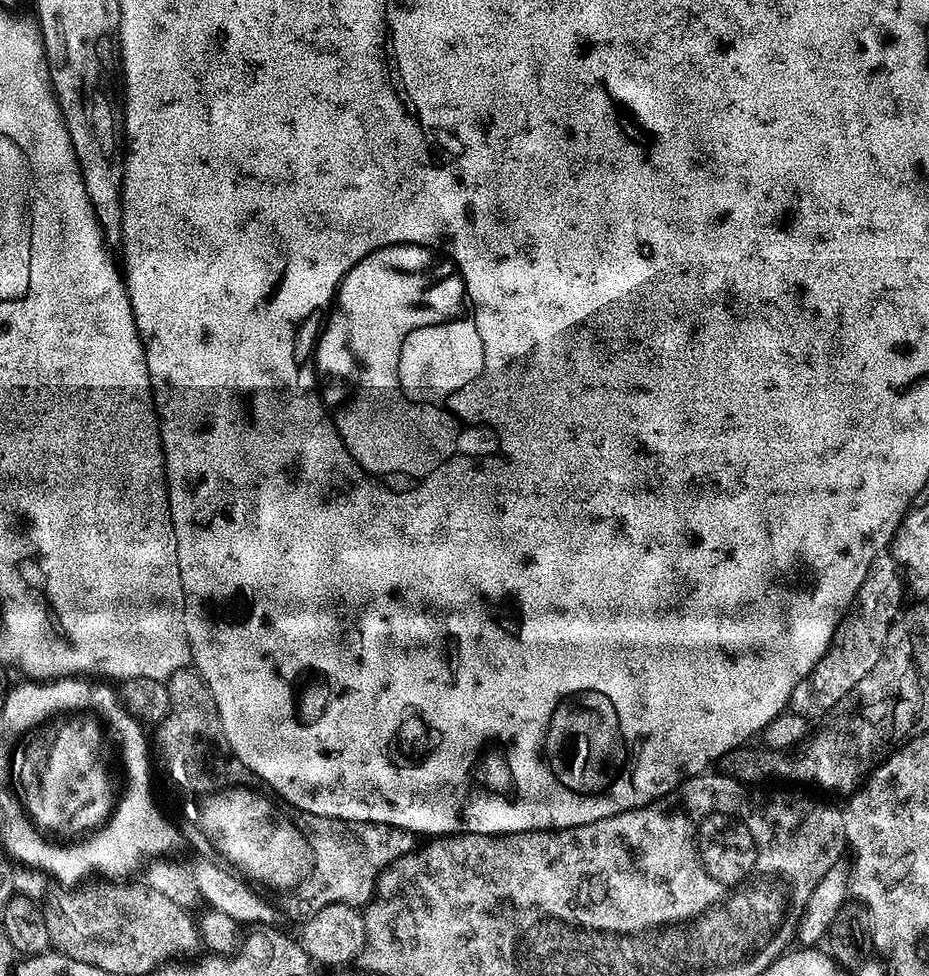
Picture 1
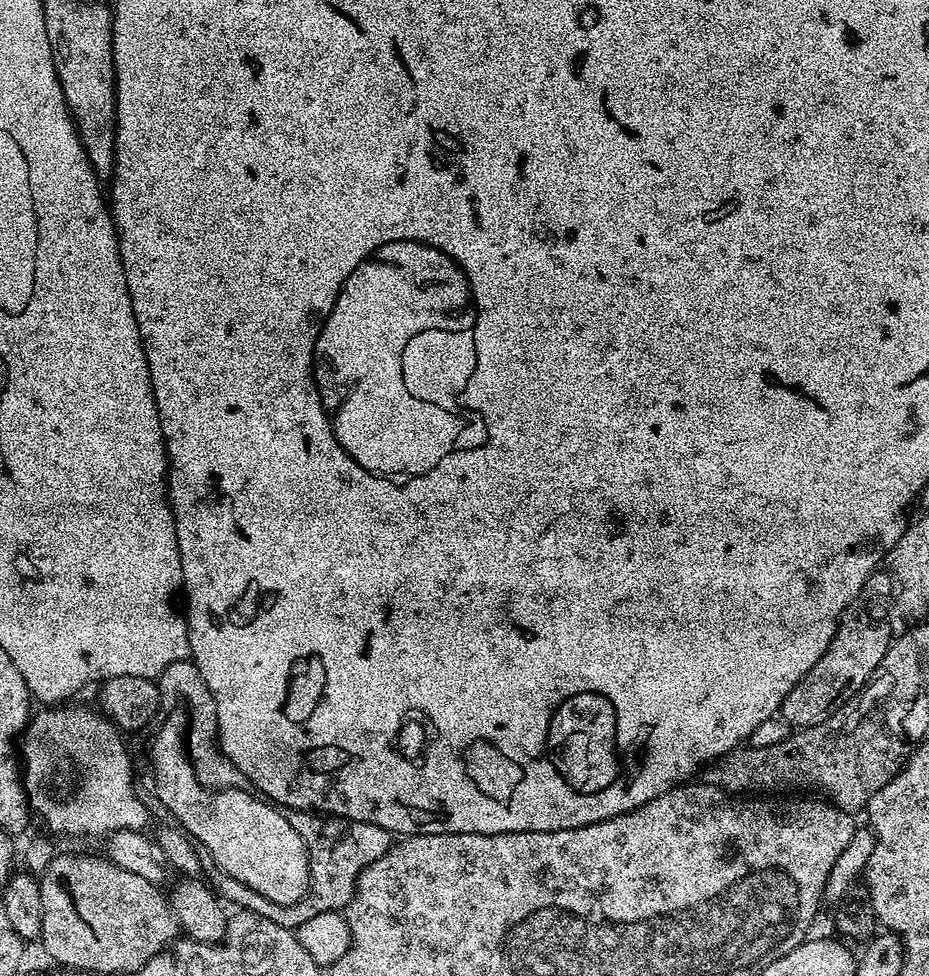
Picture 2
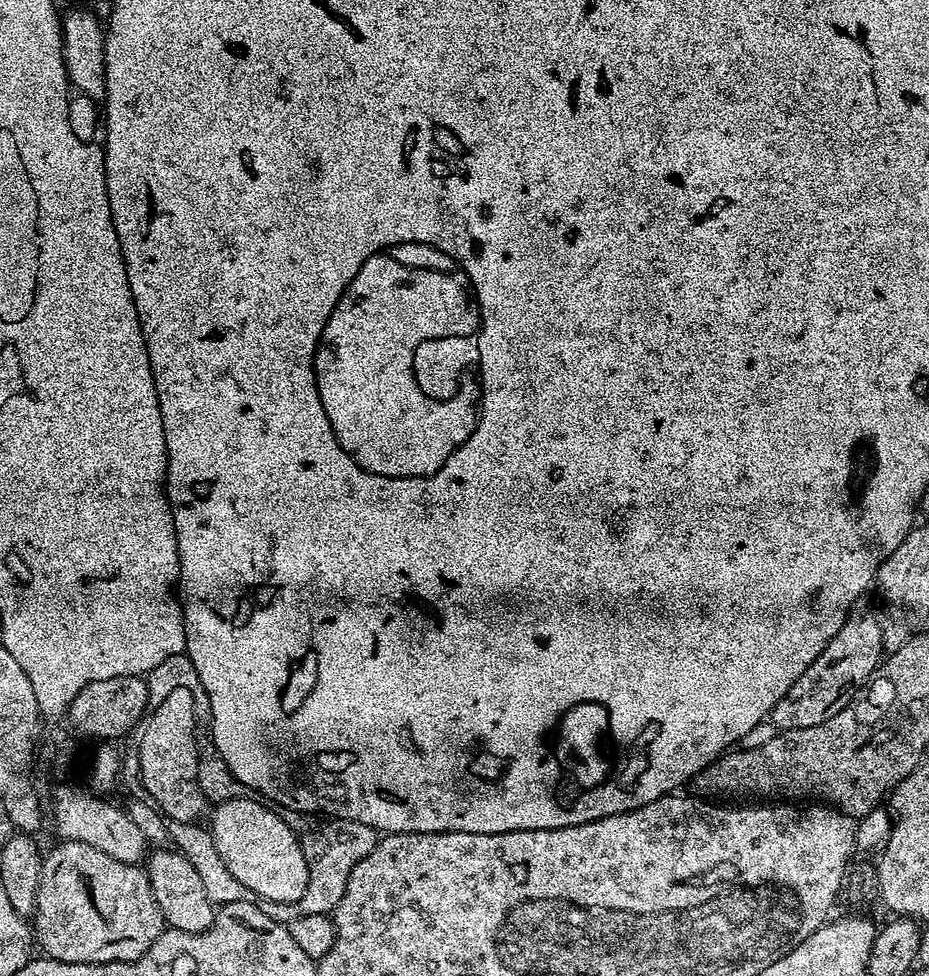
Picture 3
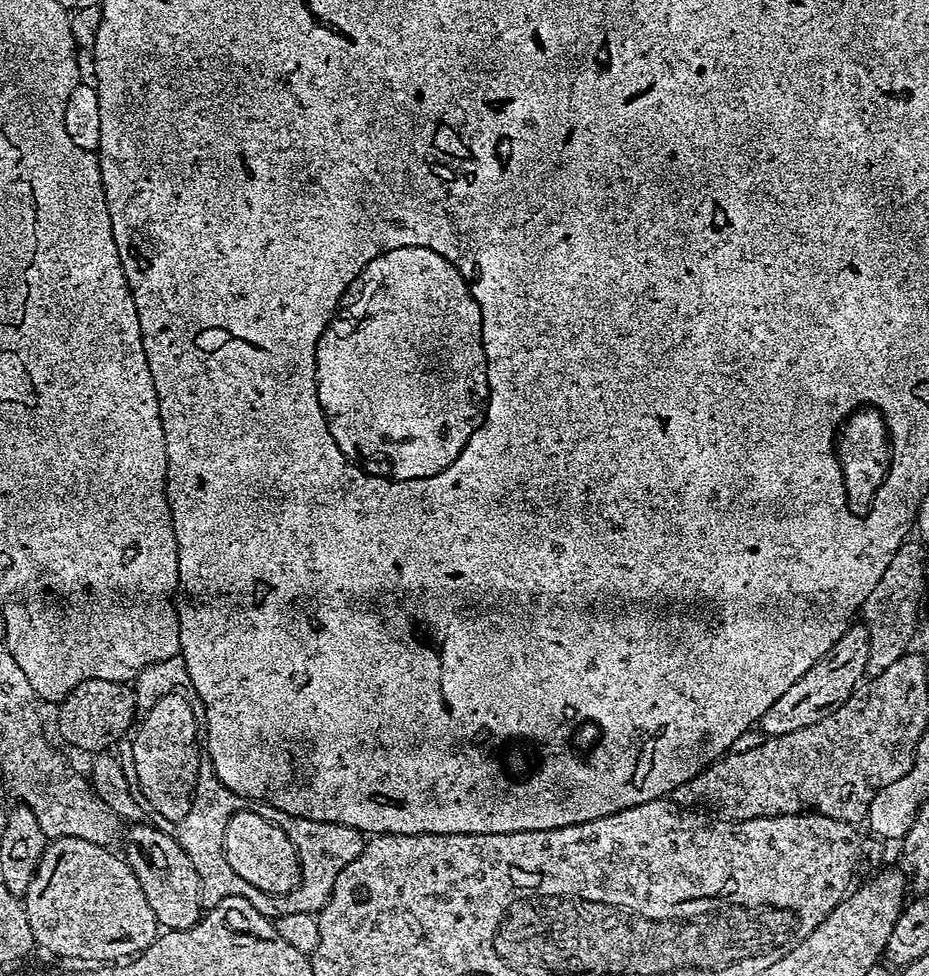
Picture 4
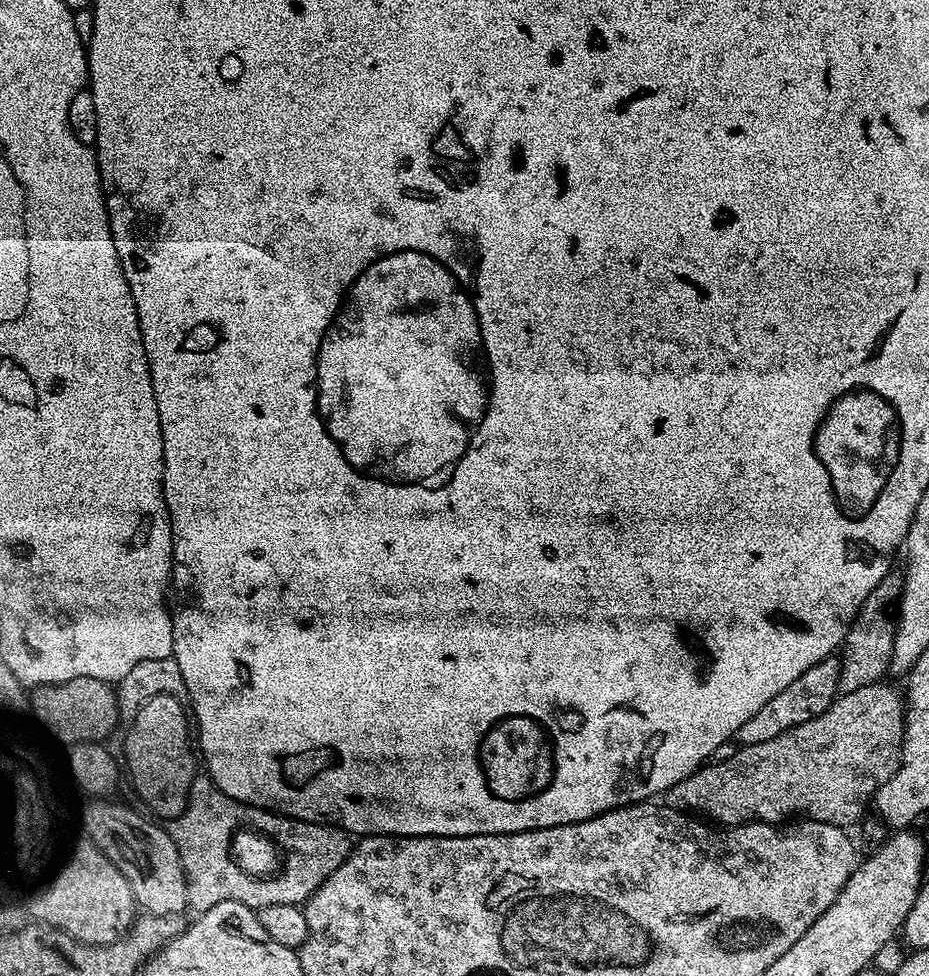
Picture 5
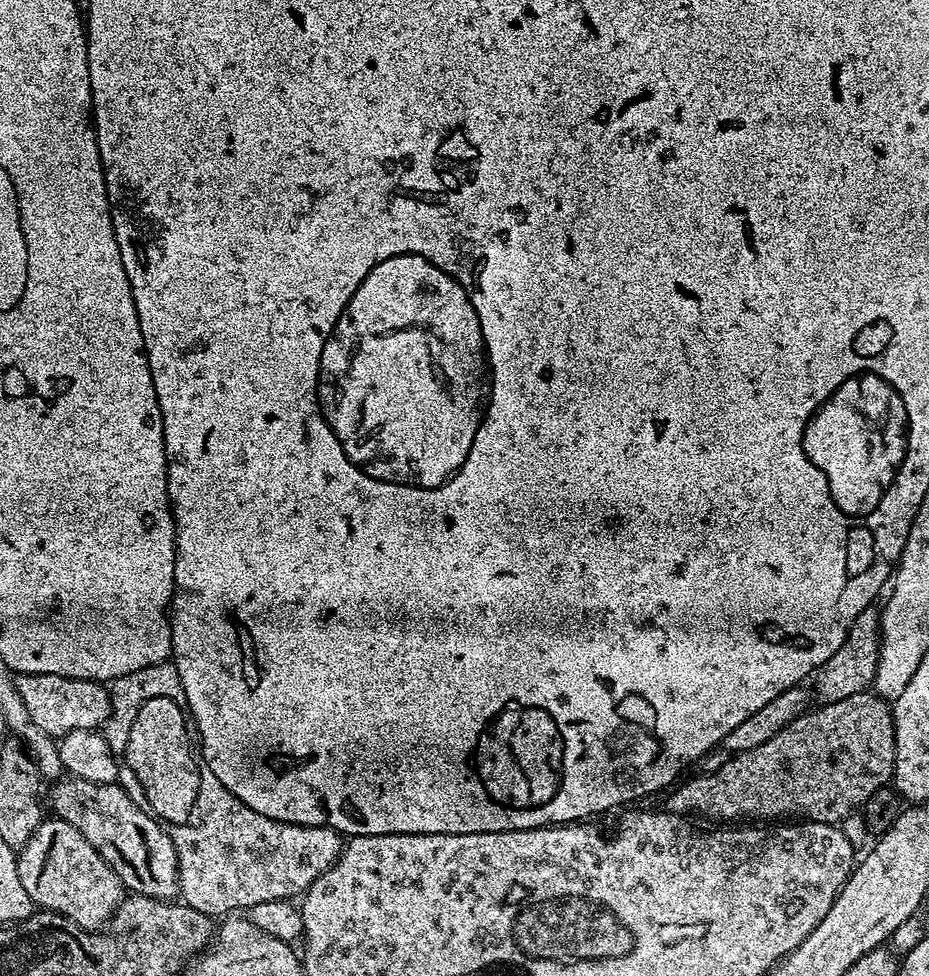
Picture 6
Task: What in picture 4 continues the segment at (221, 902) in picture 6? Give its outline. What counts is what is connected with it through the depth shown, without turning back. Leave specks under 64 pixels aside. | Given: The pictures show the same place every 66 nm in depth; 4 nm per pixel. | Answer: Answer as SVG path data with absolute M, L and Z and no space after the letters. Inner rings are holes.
M201 759L197 770L197 780L194 789L192 808L178 823L175 829L175 840L181 844L182 850L194 862L194 870L198 870L200 889L205 905L211 906L222 902L222 898L237 896L246 898L260 911L262 916L275 918L286 914L299 912L319 913L324 903L329 900L334 890L334 882L358 854L362 854L365 833L357 828L342 826L334 822L318 822L301 816L286 814L286 810L278 810L274 806L264 804L263 816L272 824L278 825L289 836L290 842L300 855L300 882L291 892L284 896L272 896L268 892L260 892L258 886L250 886L250 882L243 875L236 873L233 861L226 854L224 839L226 838L227 824L231 816L242 808L242 797L234 790L230 790L216 776L212 761ZM177 830L177 831L176 831Z

